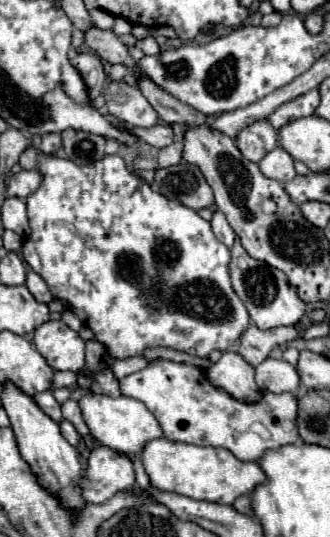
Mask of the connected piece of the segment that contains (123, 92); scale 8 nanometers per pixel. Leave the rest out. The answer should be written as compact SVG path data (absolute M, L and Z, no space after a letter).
M112 82L104 90L106 106L110 116L124 122L126 126L150 128L158 124L158 114L150 102L142 96L138 86L128 86L124 82Z

